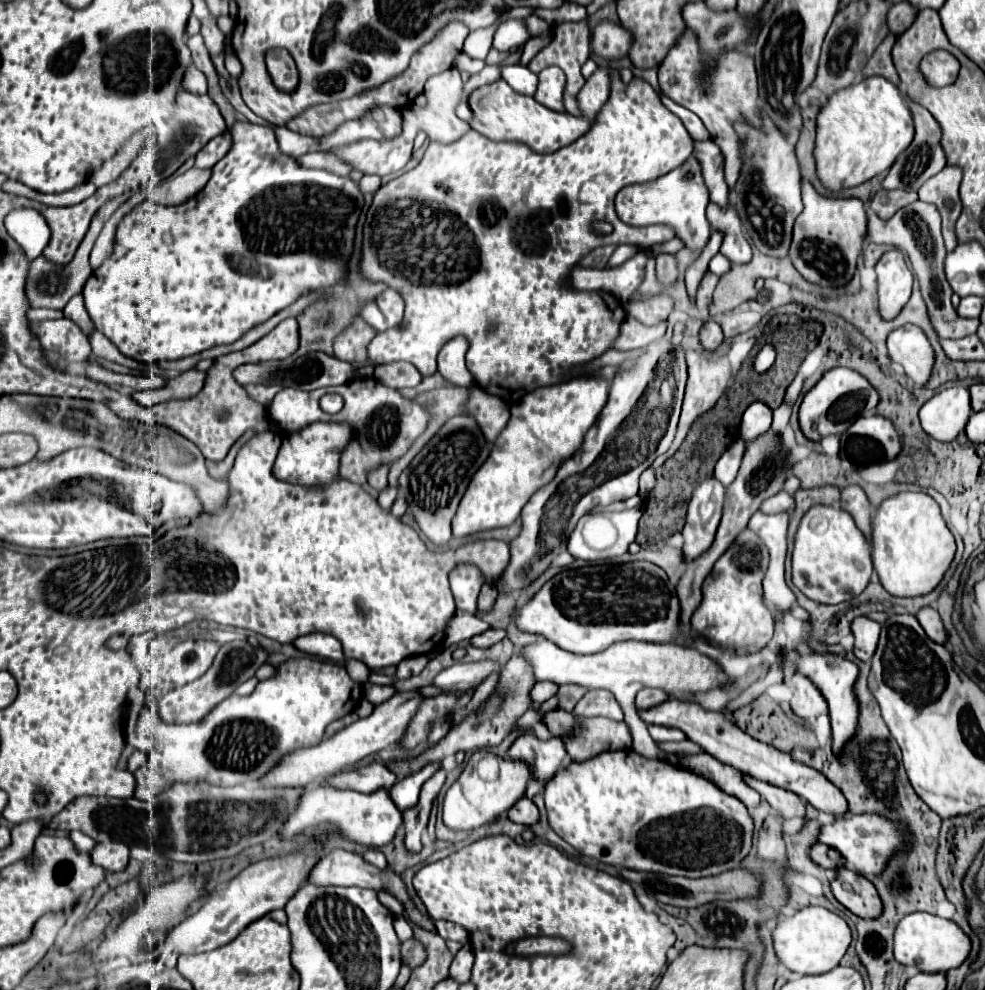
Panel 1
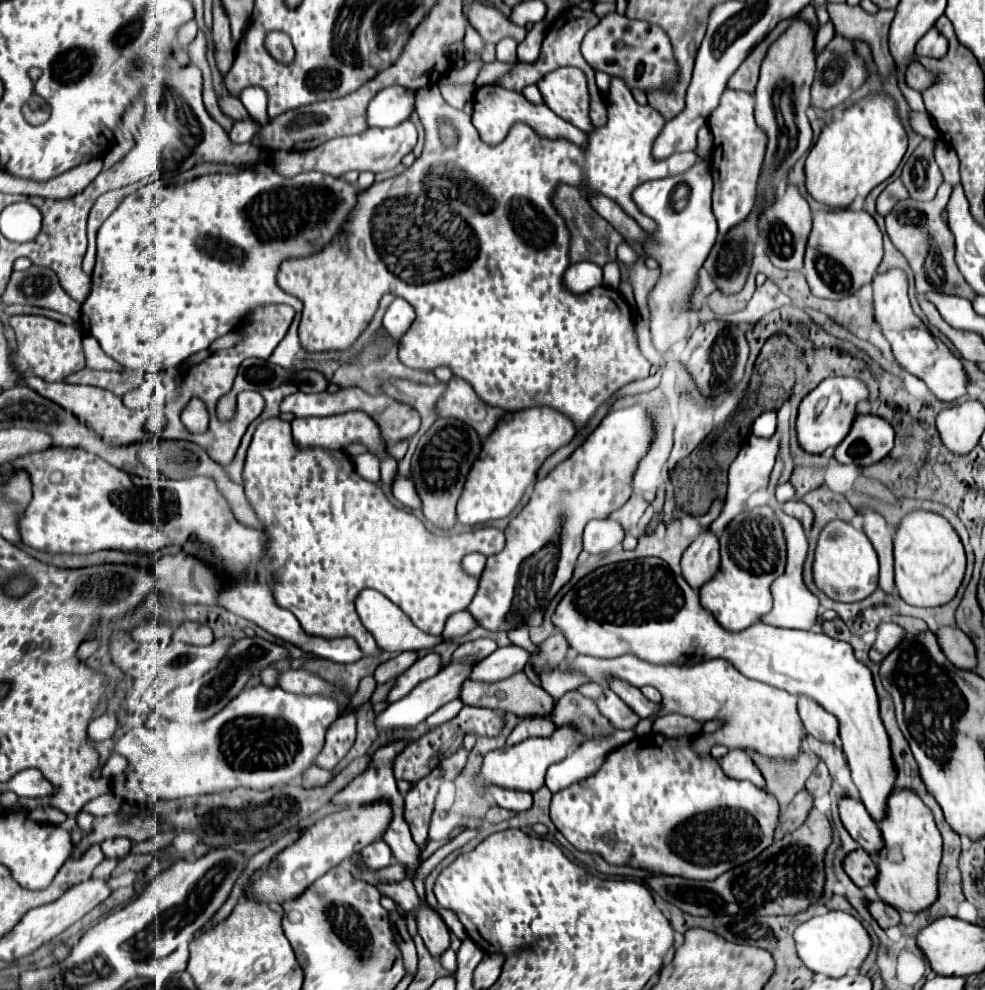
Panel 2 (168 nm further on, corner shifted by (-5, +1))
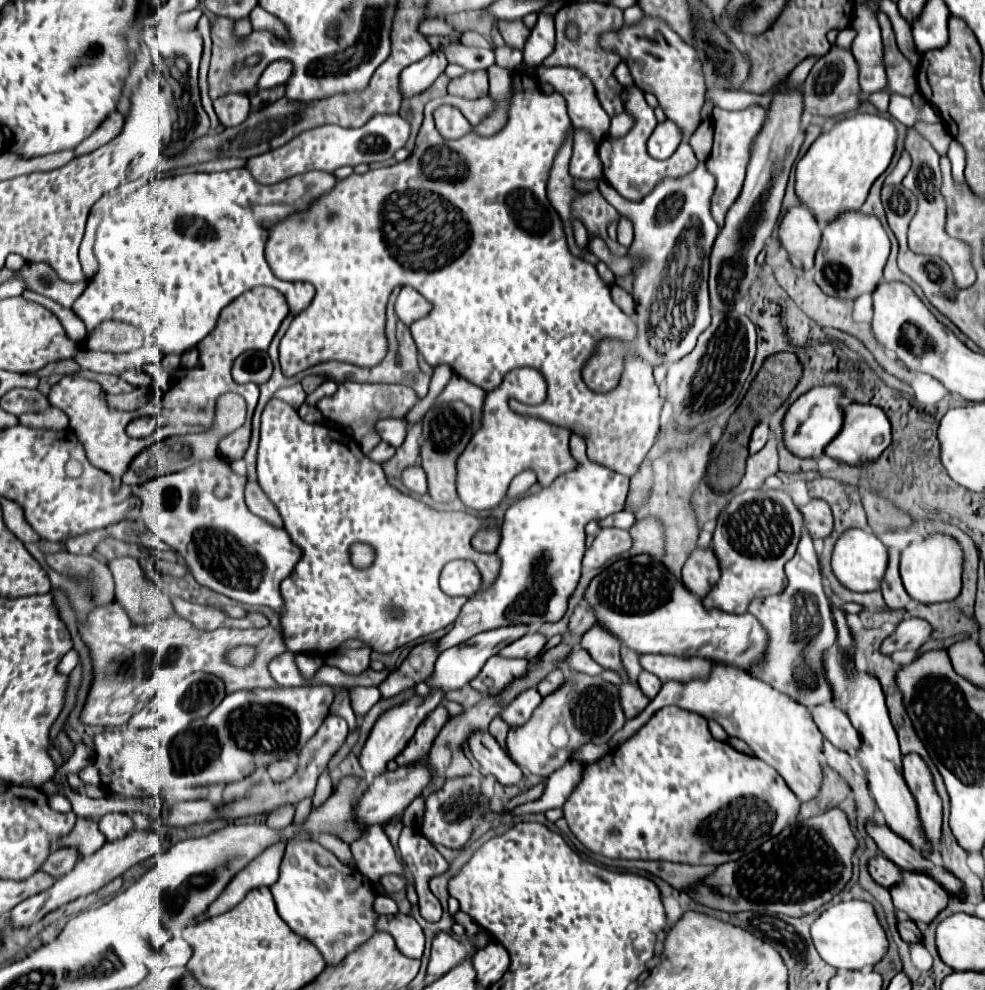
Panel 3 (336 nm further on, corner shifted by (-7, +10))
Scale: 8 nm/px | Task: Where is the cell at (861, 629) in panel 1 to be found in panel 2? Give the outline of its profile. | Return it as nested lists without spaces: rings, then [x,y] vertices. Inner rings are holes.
[[[881,623],[877,629],[877,641],[871,647],[871,657],[875,663],[881,663],[889,651],[893,651],[899,643],[901,637],[905,637],[905,629],[895,625],[895,623]]]

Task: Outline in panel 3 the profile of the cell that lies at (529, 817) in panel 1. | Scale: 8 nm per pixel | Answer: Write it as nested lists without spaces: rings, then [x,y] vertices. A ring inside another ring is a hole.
[[[475,732],[475,736],[469,738],[465,756],[475,770],[479,770],[483,776],[495,776],[503,786],[519,786],[525,778],[521,768],[509,760],[507,752],[487,732]]]

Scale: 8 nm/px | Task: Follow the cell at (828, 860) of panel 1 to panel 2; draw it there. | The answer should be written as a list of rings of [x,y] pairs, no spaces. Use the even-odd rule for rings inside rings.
[[[863,849],[853,851],[853,853],[845,859],[845,871],[847,871],[847,875],[853,879],[853,883],[855,883],[857,887],[873,885],[873,881],[877,879],[877,865],[875,865],[875,861],[869,857],[869,853],[863,851]]]

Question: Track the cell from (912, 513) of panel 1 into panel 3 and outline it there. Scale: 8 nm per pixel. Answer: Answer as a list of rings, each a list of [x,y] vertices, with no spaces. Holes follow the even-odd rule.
[[[931,532],[919,542],[911,542],[901,552],[901,580],[907,594],[923,604],[951,602],[961,594],[963,586],[963,548],[961,544],[943,532]]]

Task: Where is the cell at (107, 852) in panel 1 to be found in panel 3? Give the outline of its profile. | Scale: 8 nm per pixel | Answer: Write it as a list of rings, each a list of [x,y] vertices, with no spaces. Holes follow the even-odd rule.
[[[105,814],[99,820],[99,830],[107,836],[109,842],[121,840],[133,830],[133,820],[127,814]]]

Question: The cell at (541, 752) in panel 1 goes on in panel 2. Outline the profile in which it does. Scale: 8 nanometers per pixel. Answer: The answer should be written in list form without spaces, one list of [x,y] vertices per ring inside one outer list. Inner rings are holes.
[[[525,717],[507,737],[507,745],[525,741],[527,737],[549,737],[555,731],[555,725],[549,717]]]

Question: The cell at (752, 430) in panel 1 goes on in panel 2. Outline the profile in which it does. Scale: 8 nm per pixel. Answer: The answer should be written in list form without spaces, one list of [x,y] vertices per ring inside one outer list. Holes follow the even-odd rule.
[[[769,411],[769,413],[759,415],[757,421],[753,423],[753,435],[769,439],[769,437],[773,437],[773,433],[775,433],[775,413]]]

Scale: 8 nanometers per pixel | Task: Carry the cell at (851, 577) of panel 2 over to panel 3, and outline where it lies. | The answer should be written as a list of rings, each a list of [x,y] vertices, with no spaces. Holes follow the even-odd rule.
[[[849,528],[837,538],[837,542],[833,546],[831,568],[833,568],[833,574],[837,576],[837,580],[853,592],[877,590],[879,582],[883,578],[883,572],[887,568],[887,548],[871,530]]]

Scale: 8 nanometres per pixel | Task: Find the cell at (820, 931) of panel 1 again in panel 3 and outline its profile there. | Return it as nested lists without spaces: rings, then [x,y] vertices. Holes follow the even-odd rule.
[[[847,900],[827,908],[811,924],[811,938],[817,954],[833,968],[859,970],[863,966],[873,966],[887,952],[887,936],[875,916],[873,906],[859,900]]]

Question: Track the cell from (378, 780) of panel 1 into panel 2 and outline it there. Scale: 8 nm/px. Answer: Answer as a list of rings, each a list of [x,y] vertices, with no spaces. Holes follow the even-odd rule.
[[[311,765],[303,775],[301,775],[301,785],[303,787],[319,787],[331,781],[331,773],[325,769],[319,769],[317,765]]]

